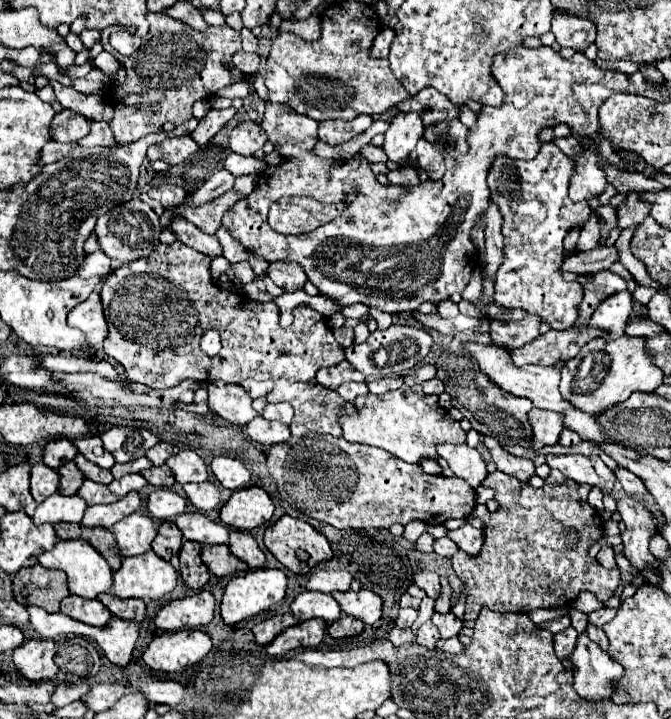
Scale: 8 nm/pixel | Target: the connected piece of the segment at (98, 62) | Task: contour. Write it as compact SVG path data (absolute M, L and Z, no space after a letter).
M102 52L102 54L98 54L98 56L94 58L94 66L98 66L100 70L104 70L108 76L112 76L114 72L118 72L118 68L120 68L118 60L116 60L110 52Z

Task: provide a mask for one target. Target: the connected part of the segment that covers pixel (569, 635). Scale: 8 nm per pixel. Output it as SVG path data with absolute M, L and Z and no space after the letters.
M572 626L566 632L554 634L554 650L556 650L558 658L562 658L562 660L570 658L570 654L576 648L576 642L578 642L578 632Z

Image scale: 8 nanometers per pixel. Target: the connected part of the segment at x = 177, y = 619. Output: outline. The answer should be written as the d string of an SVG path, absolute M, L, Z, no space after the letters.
M198 590L196 594L192 594L188 598L168 602L156 614L154 624L166 632L204 626L214 616L214 602L216 600L208 590Z

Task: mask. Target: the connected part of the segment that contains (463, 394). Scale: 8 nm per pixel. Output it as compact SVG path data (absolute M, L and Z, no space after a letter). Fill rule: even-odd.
M486 324L476 332L464 332L464 334L454 336L452 342L448 344L448 348L436 360L436 368L438 368L436 376L446 384L446 394L450 394L452 406L462 410L464 418L470 420L472 428L478 430L480 434L492 436L504 446L530 448L532 446L532 424L528 420L528 412L532 410L532 402L528 398L512 396L506 390L492 386L492 382L488 382L488 378L484 378L484 374L480 374L480 368L476 366L476 362L472 362L472 358L468 358L464 354L460 344L466 340L490 342L490 334L488 334ZM472 370L474 370L474 374L472 374Z

